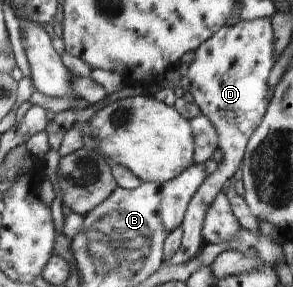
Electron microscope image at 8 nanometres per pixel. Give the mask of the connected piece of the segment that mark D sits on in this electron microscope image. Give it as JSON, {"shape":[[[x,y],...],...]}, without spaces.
{"shape":[[[271,18],[239,20],[237,24],[214,33],[205,43],[195,50],[195,58],[187,74],[182,77],[181,86],[193,95],[200,113],[210,119],[215,126],[218,148],[221,149],[223,157],[217,164],[217,169],[207,175],[199,189],[192,195],[180,225],[183,230],[181,245],[177,253],[167,262],[163,261],[163,264],[177,265],[191,261],[204,246],[205,241],[201,232],[207,209],[215,201],[216,195],[225,190],[239,164],[245,159],[250,137],[262,123],[270,103],[266,81],[273,71]]]}

